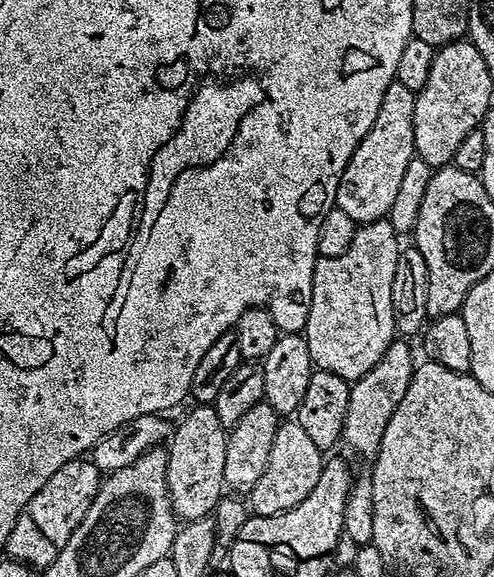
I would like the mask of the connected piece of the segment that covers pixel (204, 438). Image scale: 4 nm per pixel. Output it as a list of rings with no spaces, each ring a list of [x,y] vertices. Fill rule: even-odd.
[[[195,404],[192,407],[179,426],[177,422],[166,447],[167,491],[179,520],[208,517],[225,494],[223,477],[228,431],[217,418],[214,405]]]

